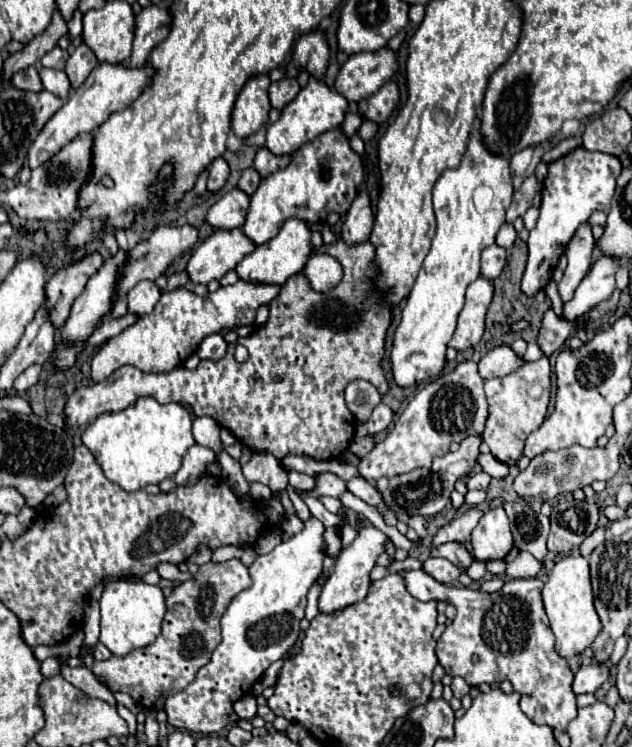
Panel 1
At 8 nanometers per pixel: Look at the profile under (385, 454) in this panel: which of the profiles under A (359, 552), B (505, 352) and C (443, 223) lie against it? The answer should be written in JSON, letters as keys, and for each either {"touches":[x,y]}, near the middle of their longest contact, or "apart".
{"A":"apart","B":{"touches":[478,372]},"C":{"touches":[430,379]}}

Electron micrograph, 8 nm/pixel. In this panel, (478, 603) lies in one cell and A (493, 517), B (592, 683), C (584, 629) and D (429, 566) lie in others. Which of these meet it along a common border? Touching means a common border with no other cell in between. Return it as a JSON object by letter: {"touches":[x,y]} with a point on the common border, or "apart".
{"A":"apart","B":{"touches":[572,687]},"C":{"touches":[549,622]},"D":{"touches":[437,580]}}

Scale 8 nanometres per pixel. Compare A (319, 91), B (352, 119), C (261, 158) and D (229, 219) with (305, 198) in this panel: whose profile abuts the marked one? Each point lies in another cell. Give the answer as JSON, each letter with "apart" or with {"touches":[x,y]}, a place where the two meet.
{"A":{"touches":[315,138]},"B":{"touches":[344,132]},"C":{"touches":[271,172]},"D":{"touches":[246,211]}}

